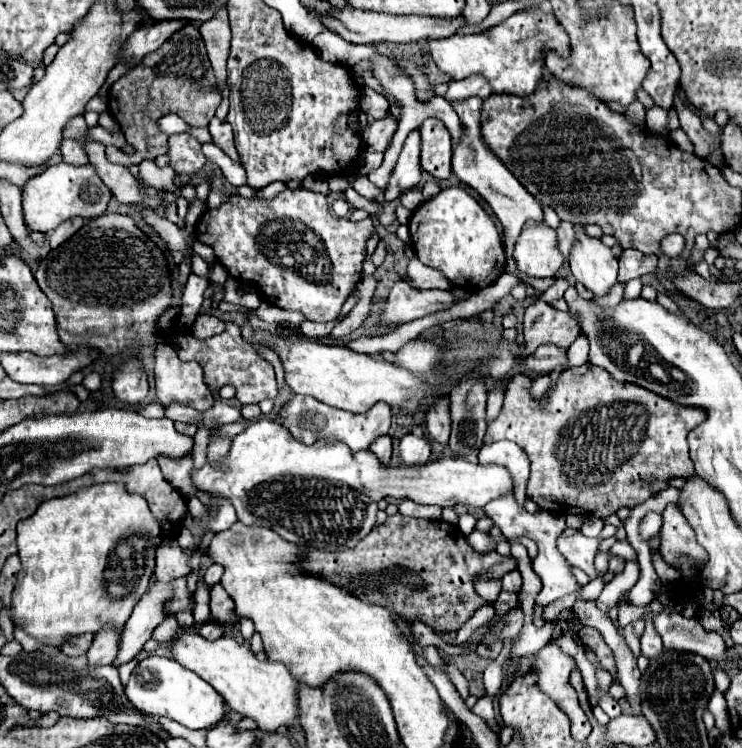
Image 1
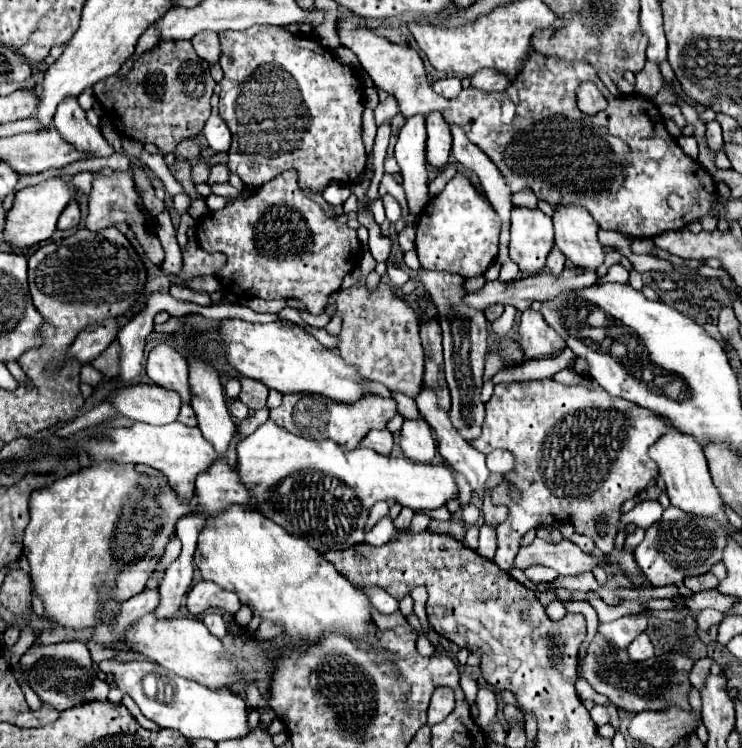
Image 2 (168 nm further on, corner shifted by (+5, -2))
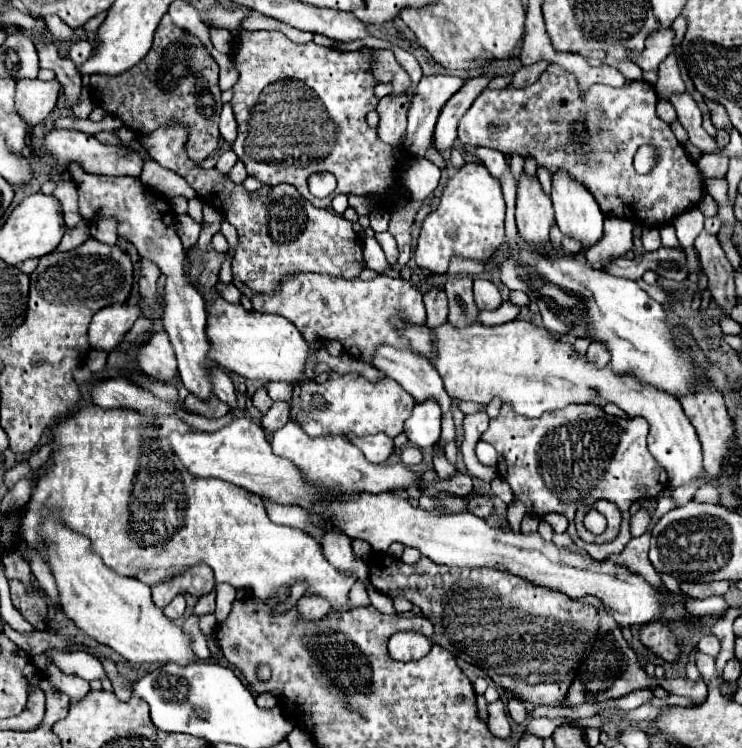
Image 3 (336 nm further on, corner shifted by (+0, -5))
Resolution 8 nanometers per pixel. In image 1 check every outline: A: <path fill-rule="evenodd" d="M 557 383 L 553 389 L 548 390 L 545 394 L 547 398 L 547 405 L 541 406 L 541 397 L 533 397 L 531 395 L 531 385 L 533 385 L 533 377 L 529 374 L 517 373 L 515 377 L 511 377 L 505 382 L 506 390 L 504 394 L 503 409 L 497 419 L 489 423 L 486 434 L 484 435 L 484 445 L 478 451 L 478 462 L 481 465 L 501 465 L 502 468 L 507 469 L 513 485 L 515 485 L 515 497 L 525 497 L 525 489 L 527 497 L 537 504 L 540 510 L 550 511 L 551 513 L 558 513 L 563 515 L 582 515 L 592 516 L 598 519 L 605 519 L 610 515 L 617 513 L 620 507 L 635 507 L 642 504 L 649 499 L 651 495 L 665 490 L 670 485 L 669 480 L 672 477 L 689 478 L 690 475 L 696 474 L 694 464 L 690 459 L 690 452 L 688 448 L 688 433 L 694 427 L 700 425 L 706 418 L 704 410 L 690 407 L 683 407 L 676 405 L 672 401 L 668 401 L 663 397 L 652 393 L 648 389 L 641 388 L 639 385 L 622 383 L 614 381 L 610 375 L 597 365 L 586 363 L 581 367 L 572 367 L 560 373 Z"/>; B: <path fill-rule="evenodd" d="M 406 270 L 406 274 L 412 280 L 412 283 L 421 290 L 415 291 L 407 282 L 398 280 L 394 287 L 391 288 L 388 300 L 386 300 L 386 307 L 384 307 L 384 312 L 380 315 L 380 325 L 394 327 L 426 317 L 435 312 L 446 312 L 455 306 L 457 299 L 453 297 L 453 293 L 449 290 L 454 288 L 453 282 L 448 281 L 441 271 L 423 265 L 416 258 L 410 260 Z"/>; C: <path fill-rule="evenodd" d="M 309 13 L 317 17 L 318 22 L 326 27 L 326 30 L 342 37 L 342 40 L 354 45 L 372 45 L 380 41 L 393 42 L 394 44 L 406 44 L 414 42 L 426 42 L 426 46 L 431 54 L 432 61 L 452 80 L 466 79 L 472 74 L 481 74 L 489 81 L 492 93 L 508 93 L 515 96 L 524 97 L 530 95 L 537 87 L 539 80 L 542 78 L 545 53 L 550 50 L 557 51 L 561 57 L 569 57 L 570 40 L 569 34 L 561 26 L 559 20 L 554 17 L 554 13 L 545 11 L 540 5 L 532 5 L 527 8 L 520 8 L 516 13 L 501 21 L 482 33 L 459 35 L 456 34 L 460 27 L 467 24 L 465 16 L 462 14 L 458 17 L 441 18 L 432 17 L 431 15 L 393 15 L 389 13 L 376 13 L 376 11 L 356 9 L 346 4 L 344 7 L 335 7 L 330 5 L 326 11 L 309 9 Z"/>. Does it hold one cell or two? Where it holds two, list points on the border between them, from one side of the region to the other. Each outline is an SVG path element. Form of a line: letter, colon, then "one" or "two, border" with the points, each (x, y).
A: two, border (484, 444), (502, 439), (512, 440), (526, 454), (529, 462), (527, 488)
B: two, border (421, 290), (432, 288), (448, 290)
C: two, border (456, 34), (447, 37), (430, 38), (426, 42)

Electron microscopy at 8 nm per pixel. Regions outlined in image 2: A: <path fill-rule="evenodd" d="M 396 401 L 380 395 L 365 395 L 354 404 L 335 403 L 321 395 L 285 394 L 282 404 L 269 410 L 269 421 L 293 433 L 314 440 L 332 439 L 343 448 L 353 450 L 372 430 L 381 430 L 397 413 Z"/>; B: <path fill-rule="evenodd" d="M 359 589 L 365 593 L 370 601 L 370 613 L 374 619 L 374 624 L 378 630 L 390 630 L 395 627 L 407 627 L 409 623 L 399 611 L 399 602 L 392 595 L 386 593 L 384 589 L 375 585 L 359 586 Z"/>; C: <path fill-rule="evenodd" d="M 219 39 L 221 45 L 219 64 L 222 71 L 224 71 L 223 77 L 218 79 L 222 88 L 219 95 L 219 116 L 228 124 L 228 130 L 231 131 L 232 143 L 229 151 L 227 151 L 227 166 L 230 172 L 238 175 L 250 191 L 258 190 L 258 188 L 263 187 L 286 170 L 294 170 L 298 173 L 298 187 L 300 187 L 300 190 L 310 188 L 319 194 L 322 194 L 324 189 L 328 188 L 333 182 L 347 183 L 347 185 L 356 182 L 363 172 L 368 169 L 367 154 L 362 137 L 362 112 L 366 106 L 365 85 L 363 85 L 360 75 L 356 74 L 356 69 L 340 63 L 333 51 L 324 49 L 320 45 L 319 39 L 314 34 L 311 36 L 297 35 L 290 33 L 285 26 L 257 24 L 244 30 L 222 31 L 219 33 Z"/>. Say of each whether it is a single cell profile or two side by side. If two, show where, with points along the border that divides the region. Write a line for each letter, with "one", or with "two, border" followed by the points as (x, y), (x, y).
A: one
B: two, border (372, 606), (384, 614), (393, 614), (398, 609)
C: one

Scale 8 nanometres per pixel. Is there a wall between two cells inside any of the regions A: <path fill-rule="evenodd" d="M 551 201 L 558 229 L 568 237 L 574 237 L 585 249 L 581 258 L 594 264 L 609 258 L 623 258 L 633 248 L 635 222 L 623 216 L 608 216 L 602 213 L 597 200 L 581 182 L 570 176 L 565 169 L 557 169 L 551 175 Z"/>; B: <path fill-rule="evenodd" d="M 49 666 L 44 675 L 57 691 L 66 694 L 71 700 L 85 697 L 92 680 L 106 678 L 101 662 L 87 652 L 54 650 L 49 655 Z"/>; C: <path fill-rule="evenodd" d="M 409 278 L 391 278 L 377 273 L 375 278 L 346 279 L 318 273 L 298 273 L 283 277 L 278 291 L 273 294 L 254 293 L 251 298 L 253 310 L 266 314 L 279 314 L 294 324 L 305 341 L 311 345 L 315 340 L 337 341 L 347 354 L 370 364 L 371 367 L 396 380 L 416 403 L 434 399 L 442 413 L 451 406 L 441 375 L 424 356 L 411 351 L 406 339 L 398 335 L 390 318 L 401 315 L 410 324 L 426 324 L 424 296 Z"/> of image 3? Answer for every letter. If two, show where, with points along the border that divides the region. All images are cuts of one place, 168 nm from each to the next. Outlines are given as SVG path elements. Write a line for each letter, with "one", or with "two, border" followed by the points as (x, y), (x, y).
A: two, border (606, 215), (603, 218), (603, 234), (595, 243), (585, 249)
B: two, border (50, 663), (57, 666), (64, 673), (76, 674), (89, 682)
C: two, border (410, 351), (388, 343), (381, 343), (373, 351), (370, 363)

